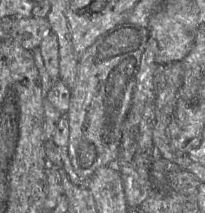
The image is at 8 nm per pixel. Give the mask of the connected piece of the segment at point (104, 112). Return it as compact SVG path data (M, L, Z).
M125 22L100 36L79 59L78 76L66 116L70 124L70 160L79 180L86 186L99 167L116 167L118 163L123 124L132 106L149 36L149 28Z

